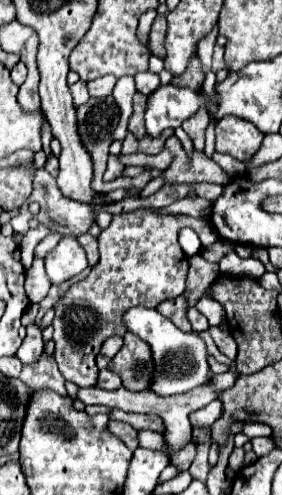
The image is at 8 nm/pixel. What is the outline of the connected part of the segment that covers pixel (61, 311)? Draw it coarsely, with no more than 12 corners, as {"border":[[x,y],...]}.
{"border":[[134,210],[98,236],[100,262],[54,306],[54,358],[94,386],[122,314],[184,292],[178,232],[212,224]]}

